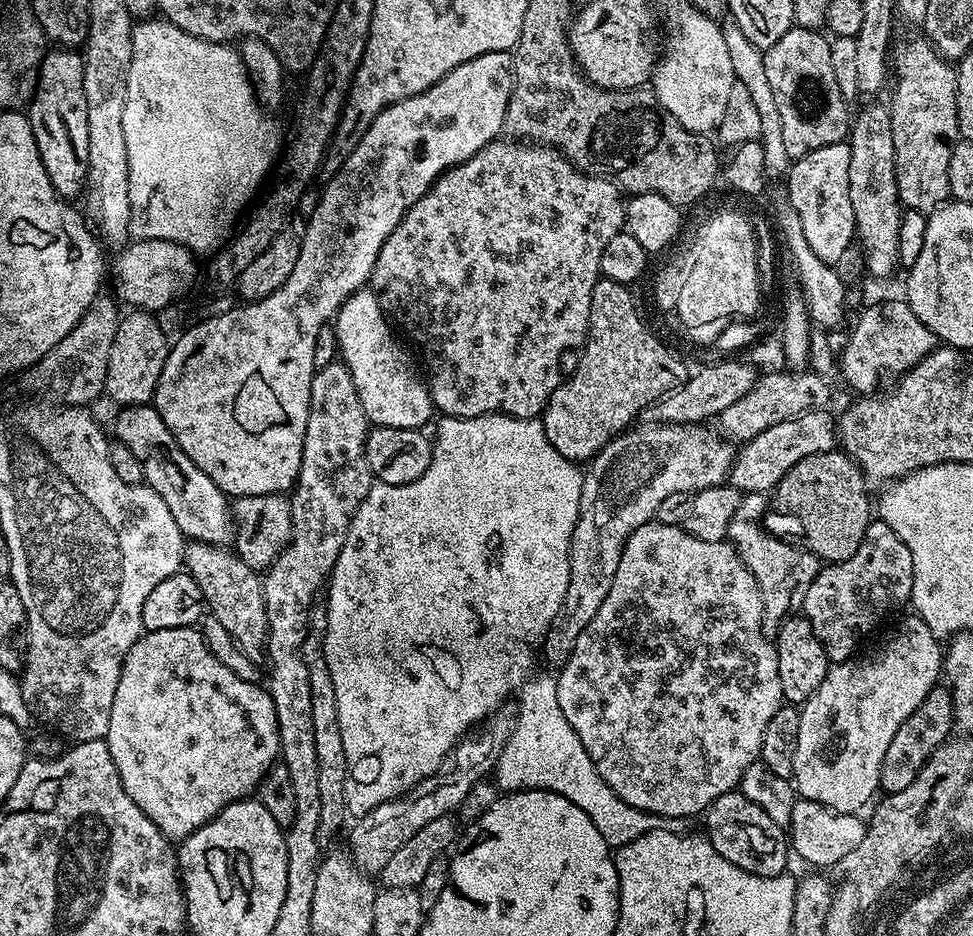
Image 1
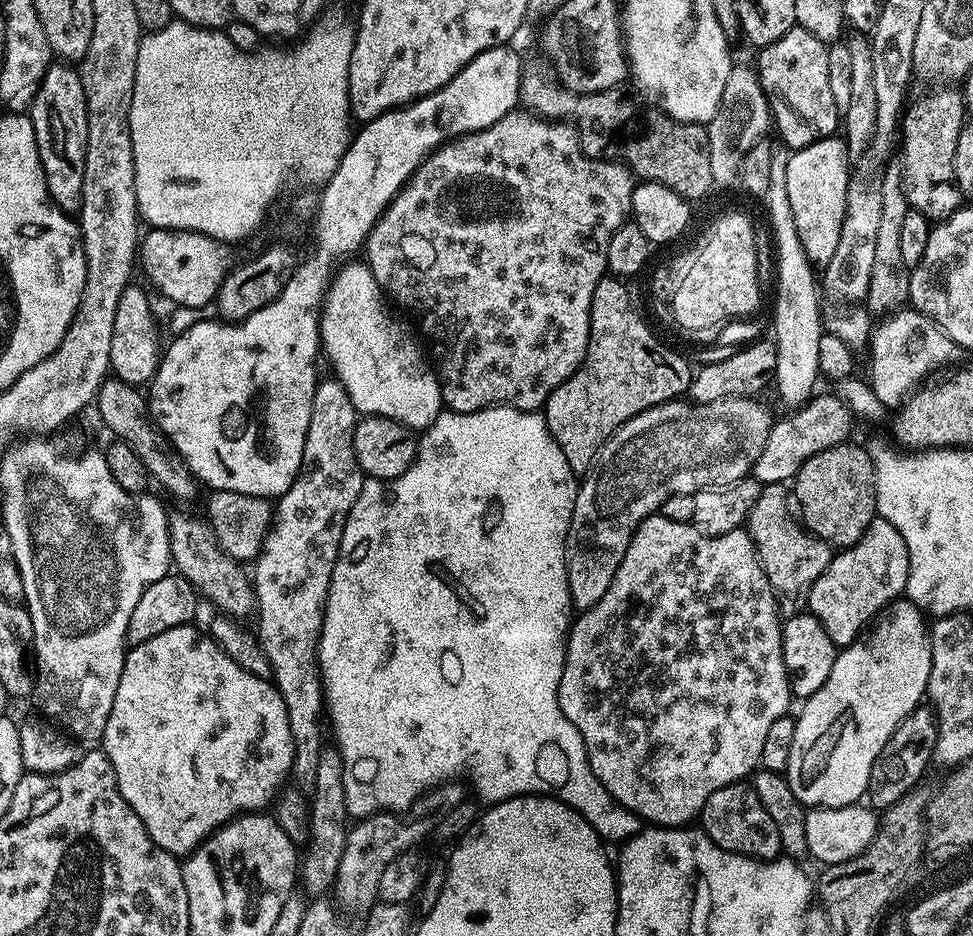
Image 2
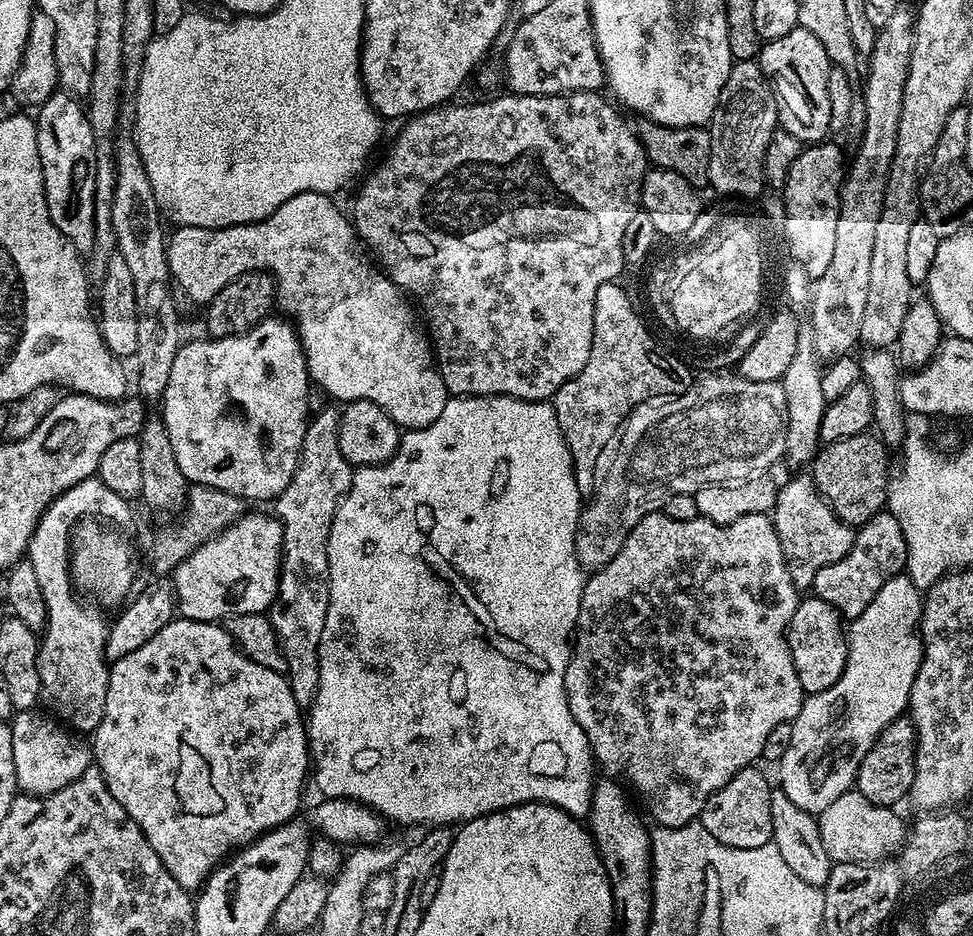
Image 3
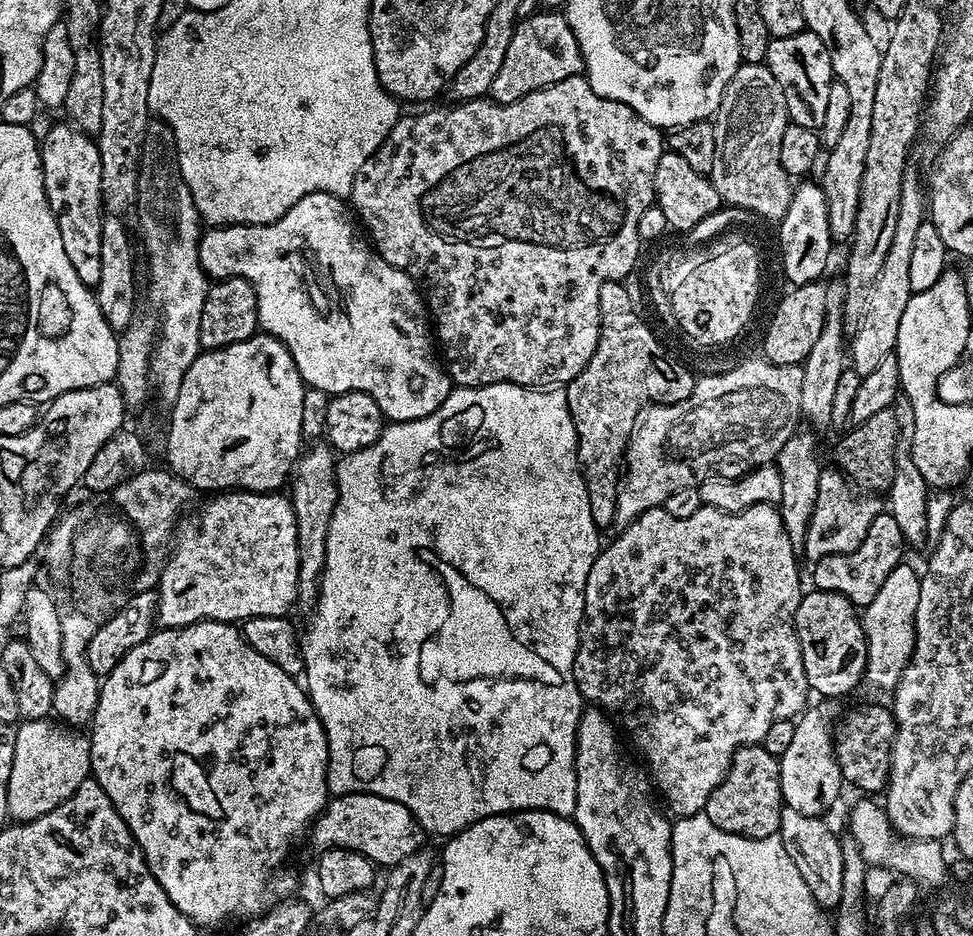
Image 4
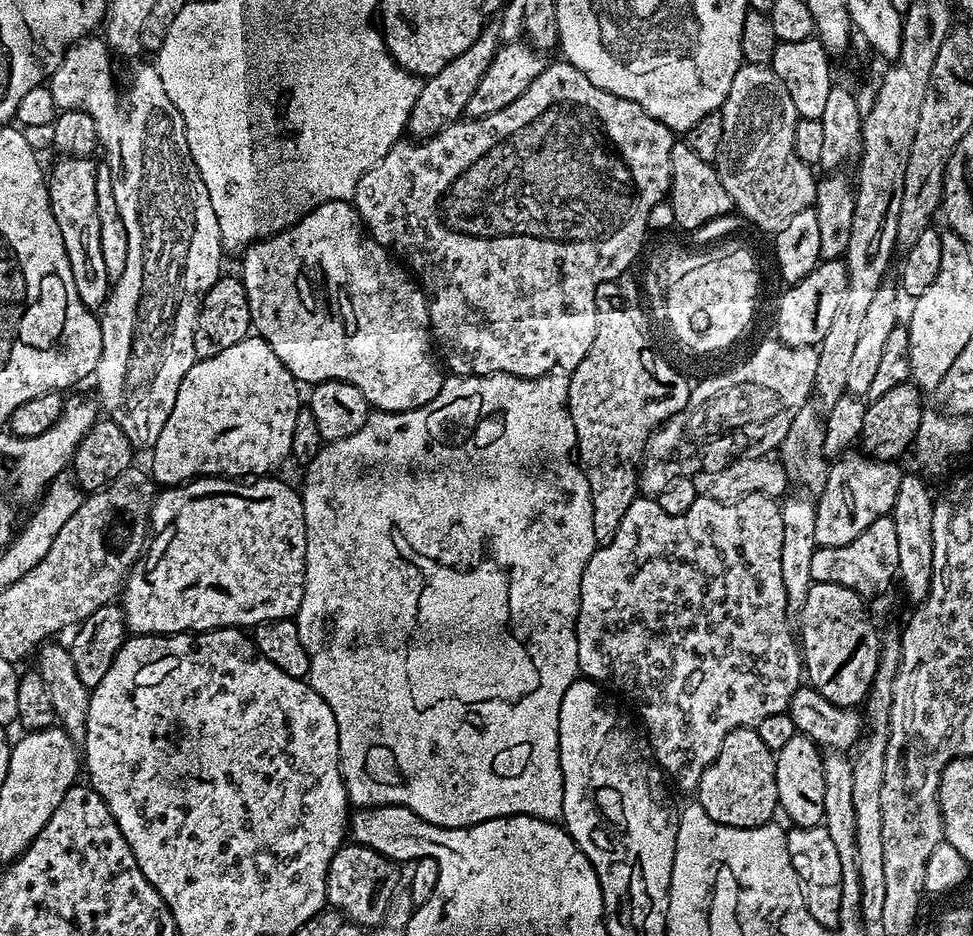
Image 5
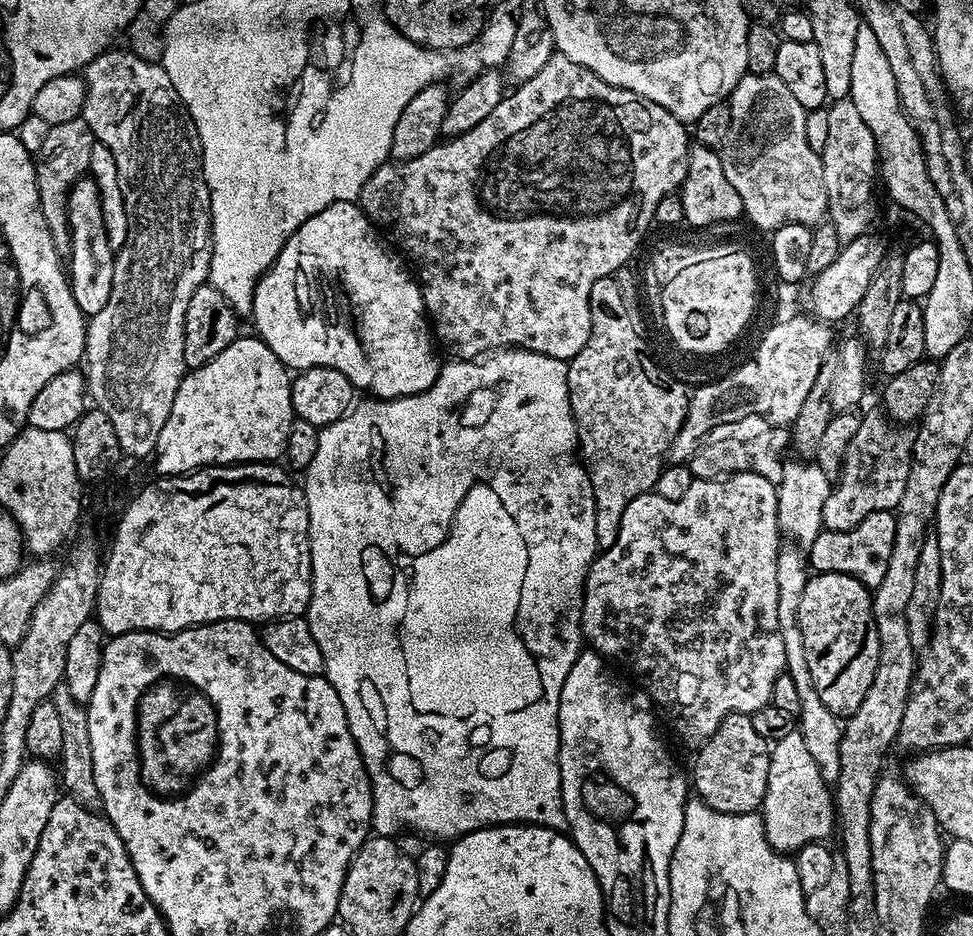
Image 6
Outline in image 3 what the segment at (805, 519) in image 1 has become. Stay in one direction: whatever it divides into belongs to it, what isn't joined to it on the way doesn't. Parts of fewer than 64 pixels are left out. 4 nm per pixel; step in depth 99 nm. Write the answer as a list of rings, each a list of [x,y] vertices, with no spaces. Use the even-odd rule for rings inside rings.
[[[871,431],[842,438],[833,444],[824,444],[810,465],[810,475],[815,491],[824,497],[842,522],[859,526],[872,516],[877,516],[888,502],[889,445]]]

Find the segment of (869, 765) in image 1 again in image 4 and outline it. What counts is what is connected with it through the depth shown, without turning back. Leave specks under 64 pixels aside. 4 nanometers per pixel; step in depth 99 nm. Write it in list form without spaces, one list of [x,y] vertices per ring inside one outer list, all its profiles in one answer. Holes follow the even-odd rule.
[[[902,562],[890,570],[886,582],[878,589],[874,602],[870,602],[862,612],[862,623],[866,634],[866,650],[868,665],[864,671],[864,680],[876,688],[895,689],[902,678],[906,666],[916,648],[916,615],[918,614],[918,598],[920,597],[919,571]],[[824,698],[819,702],[821,704],[813,703],[796,720],[794,738],[786,754],[782,754],[778,759],[784,804],[802,814],[823,817],[824,811],[839,798],[842,781],[834,747],[833,724],[837,719],[838,711],[836,712],[835,706],[832,705],[835,703],[831,699]]]

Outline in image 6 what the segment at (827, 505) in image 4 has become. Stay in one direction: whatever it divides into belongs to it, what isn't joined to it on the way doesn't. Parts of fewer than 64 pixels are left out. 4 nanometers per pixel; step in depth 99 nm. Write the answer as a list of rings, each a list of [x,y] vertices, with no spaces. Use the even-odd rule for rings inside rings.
[[[879,415],[863,417],[845,452],[839,479],[826,498],[826,506],[822,506],[822,522],[829,532],[850,530],[858,526],[866,514],[892,512],[900,507],[902,490],[906,490],[906,478],[912,465],[913,437],[893,426],[887,415]]]

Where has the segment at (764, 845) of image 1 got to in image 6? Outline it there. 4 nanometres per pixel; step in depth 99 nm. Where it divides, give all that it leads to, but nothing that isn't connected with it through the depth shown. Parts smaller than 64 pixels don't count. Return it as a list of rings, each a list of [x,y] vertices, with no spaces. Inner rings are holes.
[[[735,712],[720,721],[718,730],[699,745],[690,771],[690,784],[703,804],[719,812],[746,814],[760,812],[766,794],[772,753],[769,741],[754,730],[751,715]]]

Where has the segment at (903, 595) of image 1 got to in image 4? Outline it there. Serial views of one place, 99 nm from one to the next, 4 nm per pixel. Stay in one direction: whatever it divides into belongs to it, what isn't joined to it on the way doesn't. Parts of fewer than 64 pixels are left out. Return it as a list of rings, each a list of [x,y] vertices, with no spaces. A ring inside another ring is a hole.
[[[885,510],[874,518],[874,522],[870,522],[870,530],[866,530],[866,538],[862,538],[862,546],[858,546],[858,550],[846,554],[830,554],[811,565],[811,587],[822,592],[842,594],[857,609],[863,610],[870,602],[874,602],[890,570],[894,570],[894,566],[905,559],[904,551],[906,545],[902,530],[898,530],[898,522],[894,522],[894,518]]]

